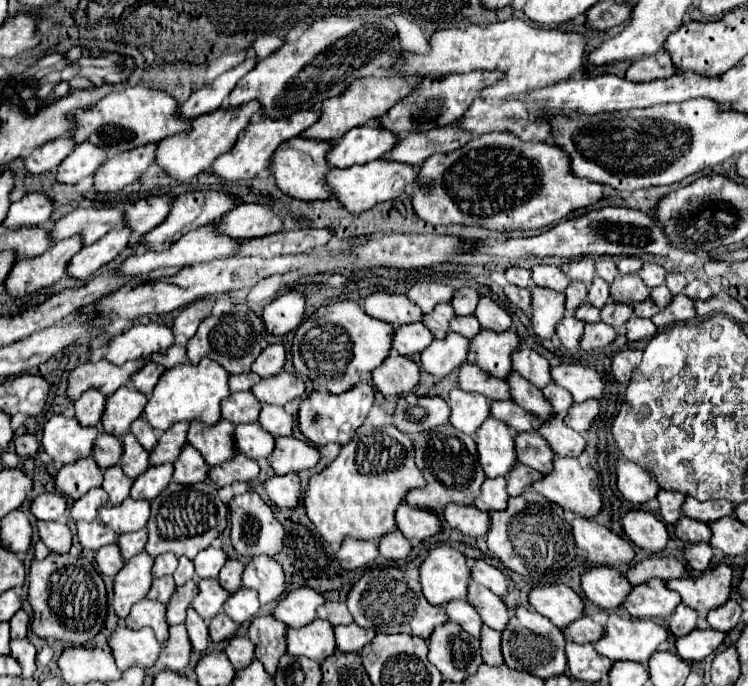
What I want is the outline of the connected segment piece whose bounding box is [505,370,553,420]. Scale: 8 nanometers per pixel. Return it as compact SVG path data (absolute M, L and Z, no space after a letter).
M511 370L509 376L505 378L505 382L509 384L513 402L517 402L519 406L523 406L529 412L537 412L537 416L541 416L541 420L547 420L553 414L549 402L541 394L541 390L535 388L527 378L523 378Z

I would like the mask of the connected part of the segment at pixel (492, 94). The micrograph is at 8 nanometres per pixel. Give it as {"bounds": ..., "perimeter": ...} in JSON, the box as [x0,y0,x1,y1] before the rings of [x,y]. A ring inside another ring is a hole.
{"bounds":[401,18,587,102],"perimeter":[[[509,18],[505,22],[495,22],[487,26],[469,26],[465,30],[459,28],[439,30],[431,36],[429,54],[419,56],[403,52],[407,66],[403,66],[401,70],[405,74],[413,72],[453,74],[453,72],[471,72],[471,70],[501,70],[507,76],[501,82],[493,84],[493,88],[485,88],[481,92],[481,96],[485,96],[487,100],[497,102],[507,96],[527,94],[545,86],[553,86],[557,82],[569,80],[573,74],[587,74],[583,64],[585,48],[587,40],[579,32],[537,28],[519,18]]]}

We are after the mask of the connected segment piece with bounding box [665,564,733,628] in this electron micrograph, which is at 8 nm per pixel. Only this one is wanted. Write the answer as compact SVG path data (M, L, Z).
M715 564L707 568L703 574L693 578L673 578L665 580L665 586L669 590L675 590L681 594L681 600L693 608L699 616L697 628L707 628L705 616L709 608L725 604L731 590L731 568L727 564Z

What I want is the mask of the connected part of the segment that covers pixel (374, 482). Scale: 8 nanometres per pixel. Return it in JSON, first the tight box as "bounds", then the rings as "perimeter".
{"bounds":[303,424,425,544],"perimeter":[[[391,424],[379,428],[361,426],[359,442],[353,438],[341,448],[331,466],[311,476],[303,496],[303,506],[309,520],[329,544],[341,544],[345,536],[377,542],[379,536],[397,528],[393,514],[403,502],[405,492],[421,488],[421,484],[425,484],[425,480],[421,470],[413,464],[413,442],[409,436]]]}

